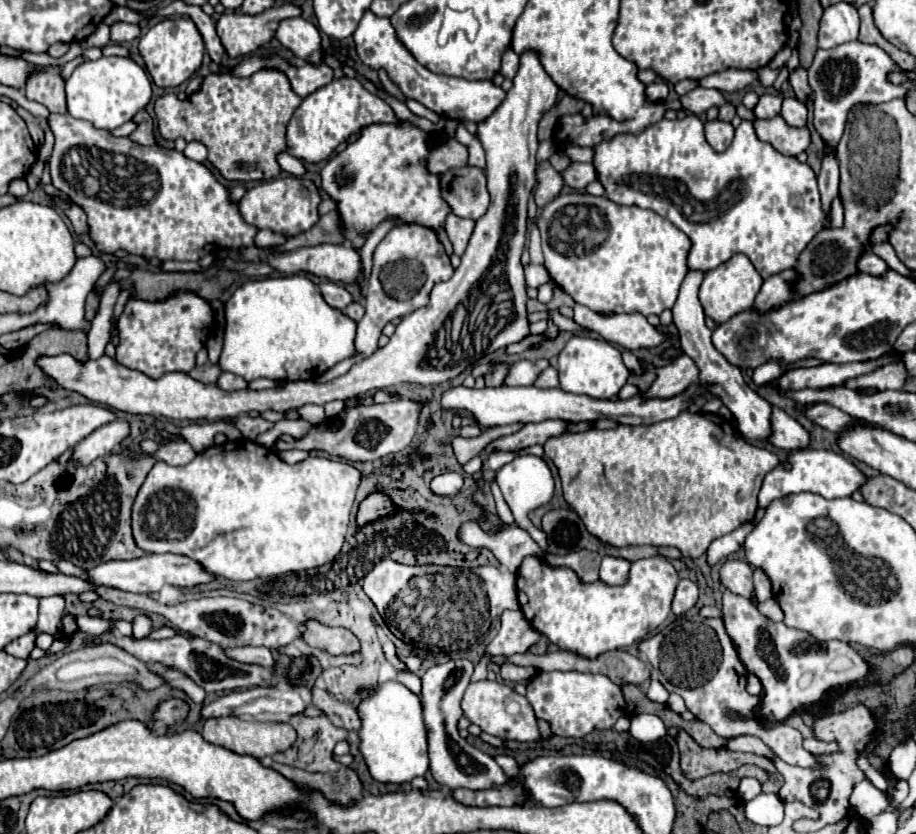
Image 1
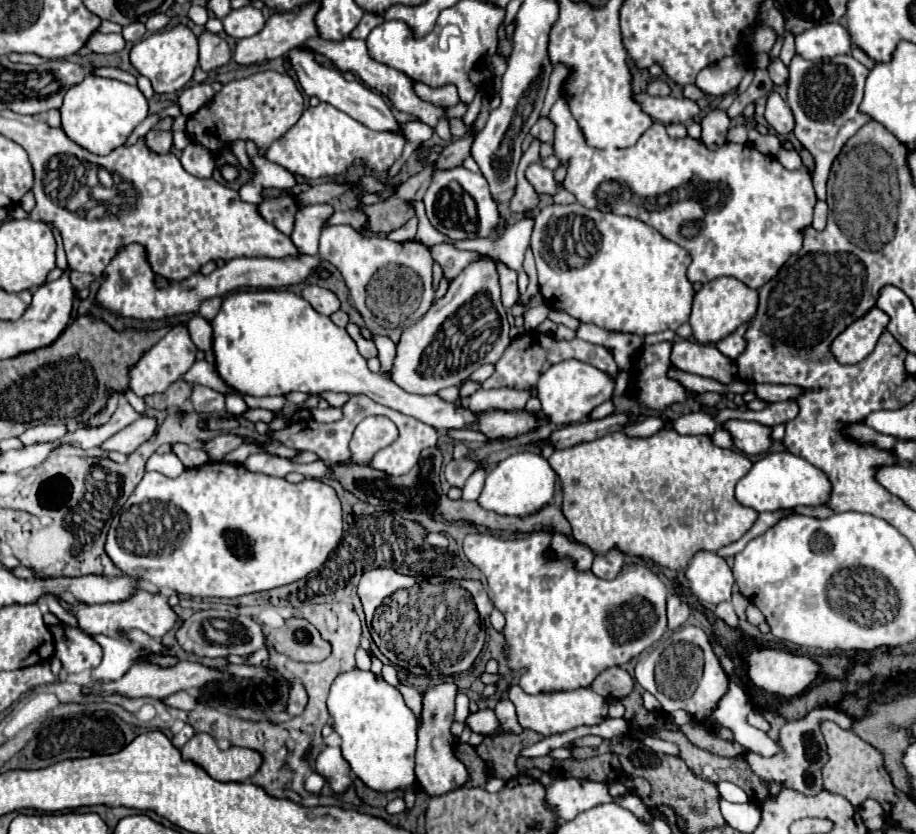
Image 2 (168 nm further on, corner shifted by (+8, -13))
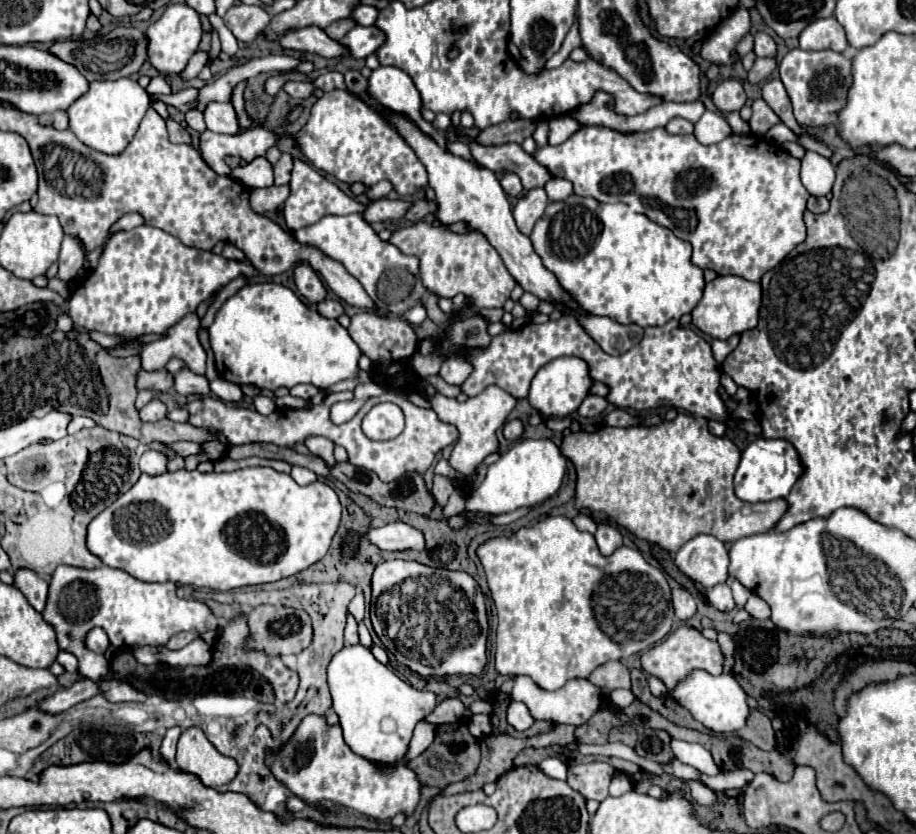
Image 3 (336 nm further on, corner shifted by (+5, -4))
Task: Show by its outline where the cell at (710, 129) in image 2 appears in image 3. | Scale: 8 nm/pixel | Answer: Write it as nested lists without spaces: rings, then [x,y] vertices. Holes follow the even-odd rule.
[[[725,79],[713,91],[713,103],[719,111],[739,111],[745,105],[745,89],[737,79]]]

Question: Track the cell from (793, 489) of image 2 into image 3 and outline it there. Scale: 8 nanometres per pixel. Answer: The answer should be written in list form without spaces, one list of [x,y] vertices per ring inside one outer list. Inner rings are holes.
[[[757,437],[741,451],[741,461],[733,479],[735,495],[747,503],[783,499],[791,491],[791,485],[795,485],[795,477],[799,477],[799,457],[795,457],[795,447],[783,439]]]

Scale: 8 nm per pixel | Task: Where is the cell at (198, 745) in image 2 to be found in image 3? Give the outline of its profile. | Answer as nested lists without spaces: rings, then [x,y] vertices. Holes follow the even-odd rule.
[[[189,727],[181,733],[177,743],[177,769],[195,775],[205,787],[227,785],[237,775],[237,765],[223,757],[203,737],[199,727]]]

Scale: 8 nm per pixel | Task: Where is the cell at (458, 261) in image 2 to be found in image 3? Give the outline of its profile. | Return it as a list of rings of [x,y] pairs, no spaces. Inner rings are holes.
[[[415,223],[411,227],[395,229],[389,243],[393,243],[401,253],[415,255],[419,259],[421,279],[427,291],[437,297],[453,299],[457,293],[463,293],[471,299],[477,309],[483,307],[503,307],[509,299],[517,281],[509,275],[507,267],[499,253],[491,247],[491,243],[481,233],[459,235],[445,227],[433,227],[431,223]]]

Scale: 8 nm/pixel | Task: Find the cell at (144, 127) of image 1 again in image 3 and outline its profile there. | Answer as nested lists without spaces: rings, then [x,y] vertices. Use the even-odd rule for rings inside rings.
[[[169,119],[167,121],[167,129],[169,129],[169,141],[171,143],[191,143],[191,135],[187,133],[187,129],[183,125],[179,125],[177,121]]]

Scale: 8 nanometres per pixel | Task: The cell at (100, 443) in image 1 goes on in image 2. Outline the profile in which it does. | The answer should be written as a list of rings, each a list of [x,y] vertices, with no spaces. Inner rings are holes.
[[[138,418],[136,422],[132,422],[130,426],[126,426],[124,430],[116,432],[114,436],[110,436],[106,442],[102,442],[102,450],[116,450],[122,454],[130,454],[134,452],[140,444],[144,444],[146,440],[150,440],[150,436],[156,432],[156,420],[154,418]]]

